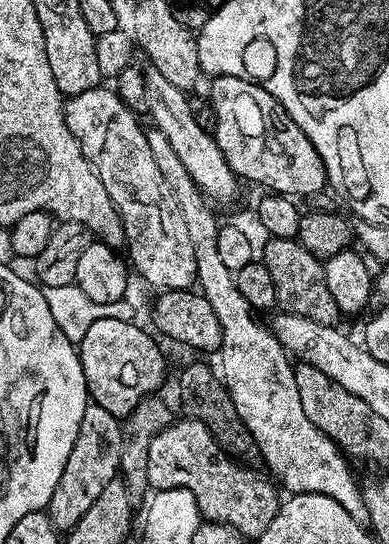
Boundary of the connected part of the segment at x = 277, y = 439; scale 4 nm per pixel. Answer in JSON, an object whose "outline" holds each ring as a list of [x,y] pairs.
{"outline":[[[151,127],[147,131],[148,146],[152,146],[152,159],[160,169],[160,175],[164,177],[164,182],[168,182],[170,189],[174,191],[176,202],[180,206],[180,214],[188,226],[188,239],[192,242],[192,254],[196,254],[196,280],[200,285],[203,296],[212,302],[212,310],[216,310],[216,318],[220,318],[220,330],[222,331],[222,346],[220,357],[222,356],[222,368],[220,375],[230,392],[233,405],[236,406],[237,414],[240,415],[246,428],[250,432],[251,441],[258,448],[263,460],[270,468],[271,472],[278,478],[277,483],[287,493],[298,495],[304,493],[320,493],[333,501],[339,502],[344,510],[362,525],[367,525],[370,521],[368,508],[364,505],[363,494],[359,481],[356,482],[348,464],[347,457],[340,451],[337,444],[333,443],[327,435],[316,428],[303,411],[300,401],[300,390],[296,390],[296,378],[294,377],[295,365],[280,341],[274,337],[273,331],[266,328],[257,320],[249,302],[236,290],[234,272],[228,266],[224,266],[223,259],[219,257],[219,249],[216,247],[220,220],[214,217],[211,201],[203,195],[201,189],[192,182],[188,170],[184,170],[184,162],[176,158],[176,150],[168,146],[168,138],[159,128]]]}

